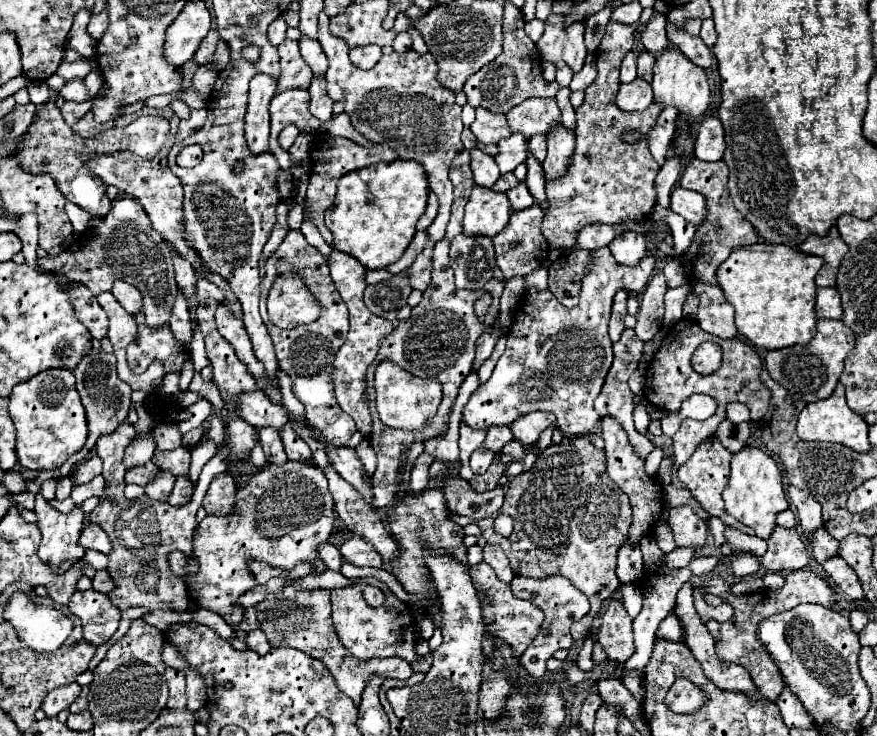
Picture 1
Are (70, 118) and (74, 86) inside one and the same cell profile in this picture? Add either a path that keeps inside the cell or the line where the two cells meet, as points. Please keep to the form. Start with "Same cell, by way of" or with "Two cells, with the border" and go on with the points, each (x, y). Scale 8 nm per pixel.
Two cells, with the border (66, 101), (75, 101), (76, 103), (91, 101)

